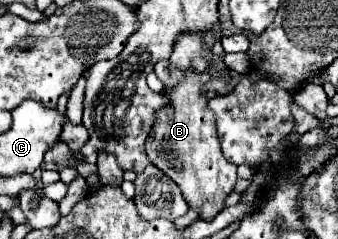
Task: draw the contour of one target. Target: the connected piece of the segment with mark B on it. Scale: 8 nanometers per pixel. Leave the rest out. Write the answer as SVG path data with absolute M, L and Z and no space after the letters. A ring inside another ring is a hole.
M180 33L180 39L176 39L172 55L170 55L170 67L180 69L184 79L174 87L164 87L164 95L168 97L168 105L156 113L156 125L152 127L152 133L146 141L146 153L152 165L162 169L182 191L186 203L190 207L200 209L200 219L210 221L214 219L222 207L226 195L232 191L236 183L236 165L228 163L222 155L220 141L218 141L216 117L208 109L208 97L202 91L204 83L200 81L202 75L208 75L210 79L230 79L230 69L226 67L224 59L216 53L212 53L212 47L204 41L204 33ZM196 57L204 57L210 61L208 71L196 73L192 69L192 61Z

